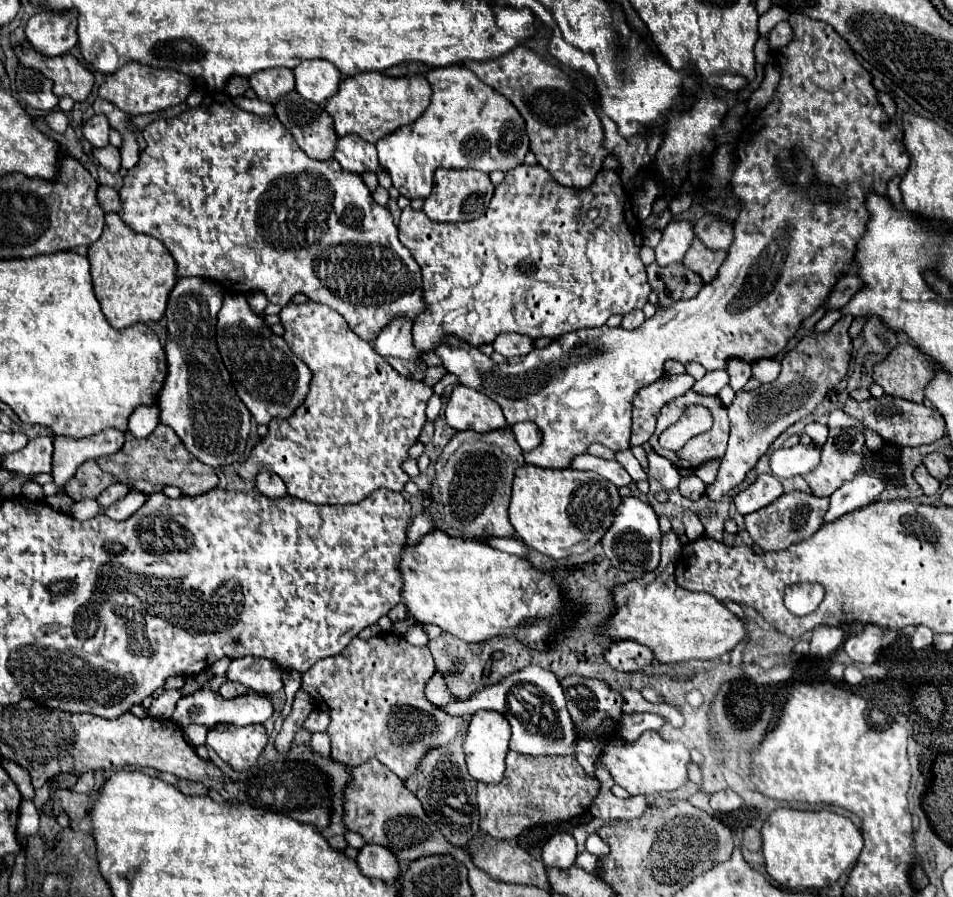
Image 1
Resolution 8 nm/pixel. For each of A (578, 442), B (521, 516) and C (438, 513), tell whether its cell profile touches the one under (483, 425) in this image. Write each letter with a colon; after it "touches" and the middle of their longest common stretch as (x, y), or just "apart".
A: touches (489, 397)
B: apart
C: touches (493, 430)

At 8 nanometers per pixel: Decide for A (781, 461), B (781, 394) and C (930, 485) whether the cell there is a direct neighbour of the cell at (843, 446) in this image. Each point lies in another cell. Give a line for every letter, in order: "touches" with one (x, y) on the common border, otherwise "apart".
A: touches (816, 465)
B: apart
C: apart

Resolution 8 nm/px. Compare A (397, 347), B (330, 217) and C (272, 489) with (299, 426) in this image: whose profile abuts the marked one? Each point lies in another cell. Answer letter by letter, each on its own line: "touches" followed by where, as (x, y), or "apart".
A: touches (377, 352)
B: touches (344, 320)
C: touches (276, 474)

